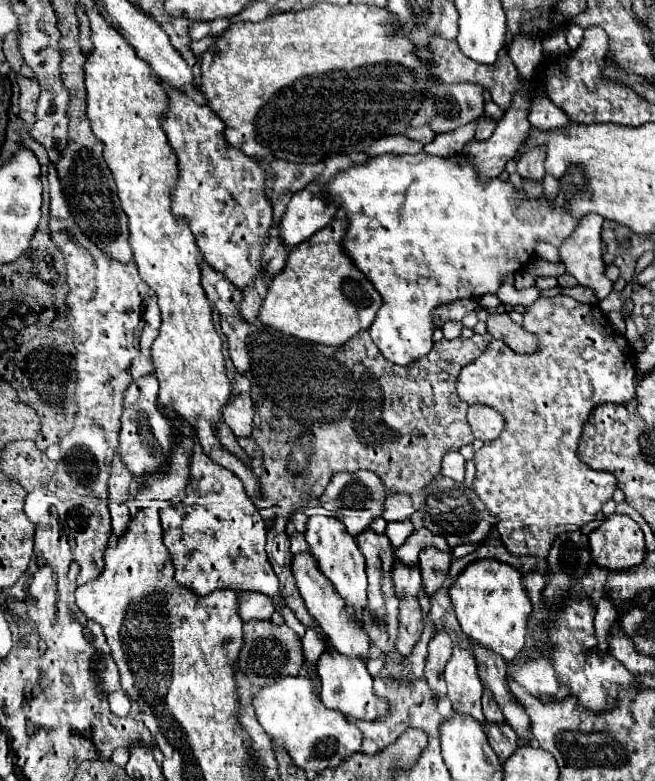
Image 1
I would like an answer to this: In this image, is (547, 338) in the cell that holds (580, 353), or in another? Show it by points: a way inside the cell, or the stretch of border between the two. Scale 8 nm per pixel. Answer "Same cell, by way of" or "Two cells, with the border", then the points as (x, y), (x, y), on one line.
Same cell, by way of (571, 356)

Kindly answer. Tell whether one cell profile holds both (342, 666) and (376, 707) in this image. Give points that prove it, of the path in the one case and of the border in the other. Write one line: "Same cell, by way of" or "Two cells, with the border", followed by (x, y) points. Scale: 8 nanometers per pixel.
Same cell, by way of (373, 701)

